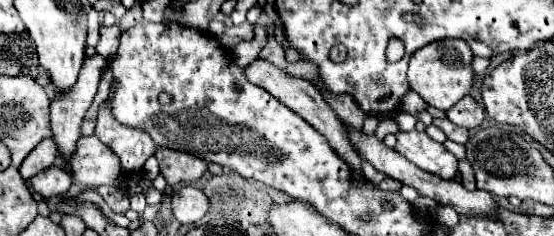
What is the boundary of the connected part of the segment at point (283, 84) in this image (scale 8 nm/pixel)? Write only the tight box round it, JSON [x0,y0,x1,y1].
[245,59,363,177]

